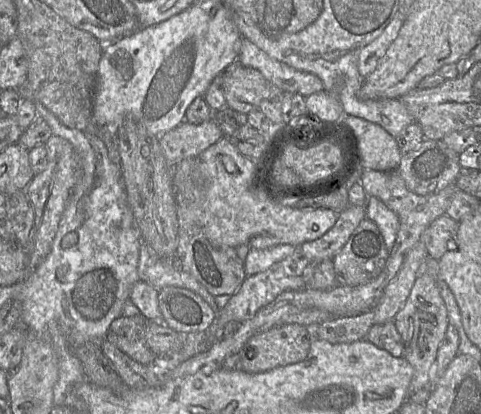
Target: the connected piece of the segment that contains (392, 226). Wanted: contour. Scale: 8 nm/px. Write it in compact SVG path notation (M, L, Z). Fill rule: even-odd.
M368 196L366 208L366 218L376 223L390 252L399 231L398 215L375 196Z

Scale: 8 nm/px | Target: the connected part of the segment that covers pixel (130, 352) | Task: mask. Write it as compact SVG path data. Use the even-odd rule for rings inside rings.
M142 314L116 318L110 325L106 339L136 362L150 365L157 357L145 340L148 320Z

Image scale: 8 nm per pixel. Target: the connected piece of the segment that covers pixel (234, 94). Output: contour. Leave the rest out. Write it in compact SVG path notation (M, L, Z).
M236 60L220 76L228 108L243 114L258 109L269 83L258 70Z

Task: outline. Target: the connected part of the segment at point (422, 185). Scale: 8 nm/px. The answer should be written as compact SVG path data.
M425 138L417 148L402 154L397 170L410 191L425 196L454 183L462 167L459 154L442 140Z

